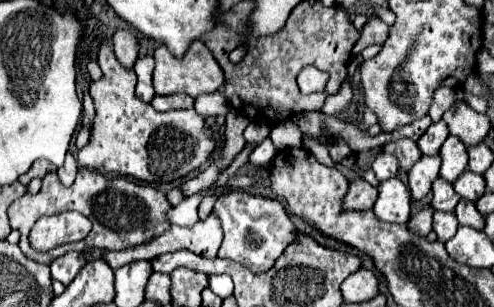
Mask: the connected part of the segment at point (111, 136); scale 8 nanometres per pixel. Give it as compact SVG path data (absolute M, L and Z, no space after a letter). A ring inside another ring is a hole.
M111 44L101 46L97 60L103 70L103 78L89 86L95 104L95 118L87 146L77 154L77 162L81 166L103 170L107 174L133 176L149 184L165 184L187 176L207 162L215 148L215 138L203 116L195 110L157 112L151 104L141 102L135 96L137 76L133 68L125 68L117 62Z

